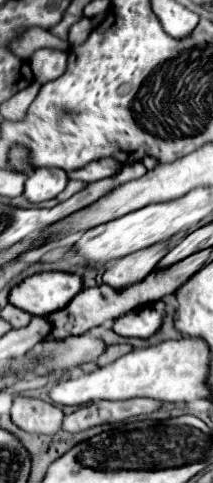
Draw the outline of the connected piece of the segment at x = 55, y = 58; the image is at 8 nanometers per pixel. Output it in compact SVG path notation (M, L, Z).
M39 48L31 54L29 66L33 70L33 76L39 84L45 84L53 80L55 76L61 76L65 72L65 50L53 50L53 48Z

